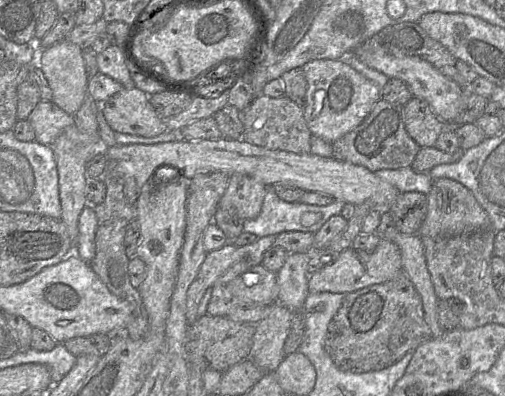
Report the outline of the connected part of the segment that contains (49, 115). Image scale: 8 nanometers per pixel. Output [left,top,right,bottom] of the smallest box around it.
[27,100,73,145]

